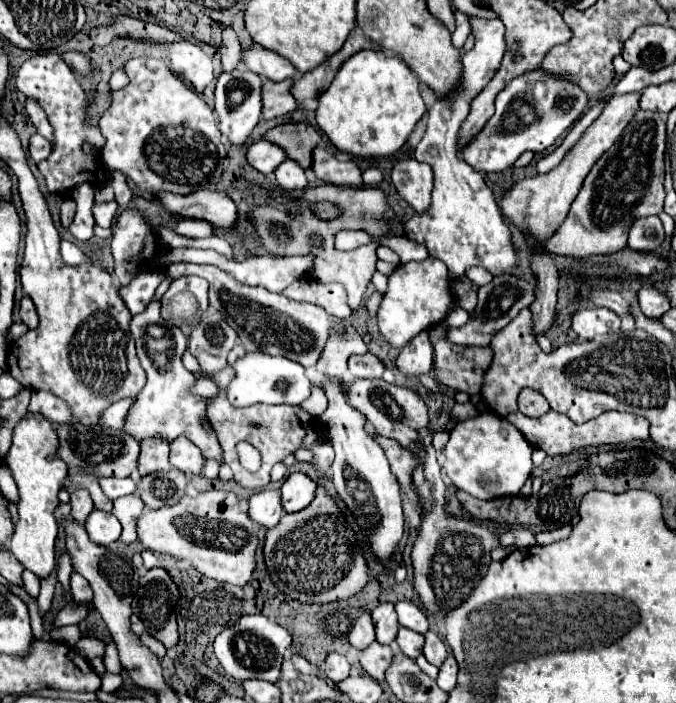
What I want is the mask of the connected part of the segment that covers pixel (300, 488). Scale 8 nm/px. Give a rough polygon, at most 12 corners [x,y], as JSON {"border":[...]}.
{"border":[[292,473],[282,485],[286,513],[302,511],[314,499],[318,483]]}

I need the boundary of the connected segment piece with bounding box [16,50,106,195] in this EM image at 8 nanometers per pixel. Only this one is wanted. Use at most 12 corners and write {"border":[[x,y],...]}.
{"border":[[40,50],[16,85],[38,99],[54,129],[38,163],[50,193],[100,187],[106,167],[82,143],[104,147],[86,95],[54,50]]}

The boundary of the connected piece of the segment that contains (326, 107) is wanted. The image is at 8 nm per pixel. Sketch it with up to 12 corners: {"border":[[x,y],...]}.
{"border":[[364,49],[320,95],[340,151],[388,157],[428,109],[402,59]]}

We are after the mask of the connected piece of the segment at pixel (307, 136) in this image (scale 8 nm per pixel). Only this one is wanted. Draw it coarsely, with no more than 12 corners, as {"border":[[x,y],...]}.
{"border":[[286,123],[262,139],[278,143],[290,159],[310,171],[320,141],[308,123]]}

